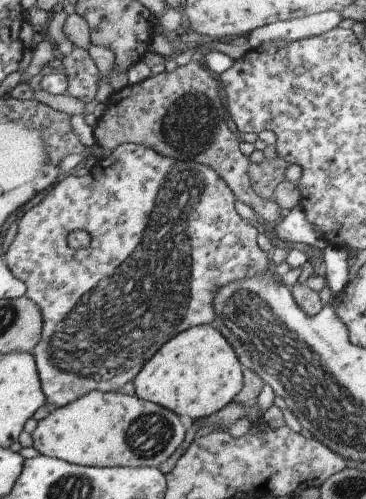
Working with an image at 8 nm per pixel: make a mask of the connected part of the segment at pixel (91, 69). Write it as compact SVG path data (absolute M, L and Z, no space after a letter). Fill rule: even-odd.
M73 48L71 53L56 63L63 67L68 86L65 94L87 104L93 102L99 90L99 68L85 48Z

